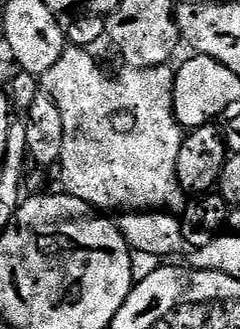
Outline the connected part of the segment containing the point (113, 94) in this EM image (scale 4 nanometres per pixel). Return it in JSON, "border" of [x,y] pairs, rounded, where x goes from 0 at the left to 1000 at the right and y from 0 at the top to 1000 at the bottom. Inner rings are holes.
{"border":[[[275,146],[254,164],[254,176],[233,195],[233,237],[175,237],[179,283],[204,286],[225,304],[225,316],[242,316],[242,340],[258,340],[258,401],[267,422],[258,426],[258,474],[246,502],[254,508],[283,505],[283,544],[271,547],[263,574],[288,590],[304,590],[313,602],[342,605],[371,626],[417,644],[467,644],[450,638],[488,638],[492,647],[517,650],[492,663],[492,684],[517,723],[554,763],[588,760],[600,772],[717,772],[746,748],[758,748],[750,717],[750,663],[717,653],[708,641],[683,638],[696,626],[717,626],[758,599],[750,574],[750,550],[733,541],[733,489],[742,486],[742,462],[758,450],[775,407],[746,371],[733,368],[733,350],[717,343],[717,298],[633,298],[633,201],[604,213],[558,213],[546,207],[500,207],[488,225],[467,225],[446,237],[433,213],[379,176],[371,155],[350,146],[333,152],[300,152]]]}

